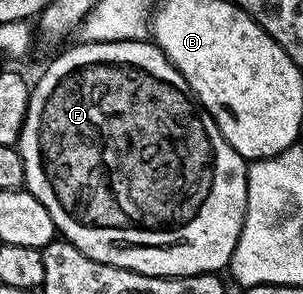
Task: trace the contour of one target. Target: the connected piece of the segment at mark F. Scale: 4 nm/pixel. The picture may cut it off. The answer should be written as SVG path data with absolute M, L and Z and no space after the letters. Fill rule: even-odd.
M141 39L109 41L108 43L88 43L79 41L76 47L63 51L43 71L43 76L34 81L30 88L27 112L17 142L19 156L25 165L25 189L49 213L56 232L66 242L72 243L81 253L121 269L136 271L142 275L205 275L219 273L230 264L233 249L241 237L247 208L247 168L248 164L225 141L221 129L205 108L199 106L191 87L183 74L165 57L154 42Z

